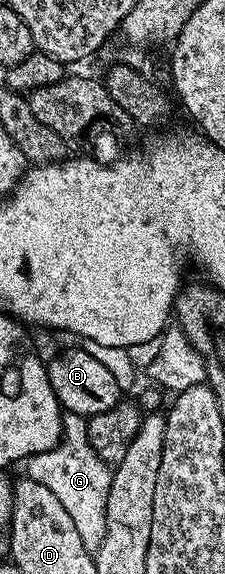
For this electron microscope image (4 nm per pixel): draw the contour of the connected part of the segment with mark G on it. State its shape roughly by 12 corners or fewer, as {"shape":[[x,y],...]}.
{"shape":[[61,417],[63,440],[29,457],[90,553],[106,530],[111,484],[87,419]]}

